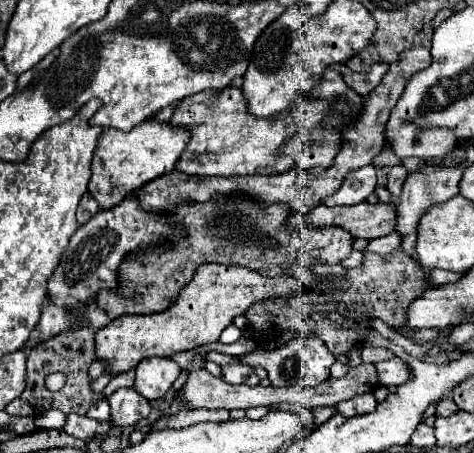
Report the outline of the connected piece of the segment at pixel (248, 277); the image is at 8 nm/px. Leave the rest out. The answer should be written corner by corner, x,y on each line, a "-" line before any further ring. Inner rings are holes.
204,263
194,271
192,281
182,287
180,295
168,309
148,315
124,315
98,329
96,357
110,363
108,371
122,373
134,369
146,357
172,357
174,351
188,351
198,345
218,343
222,329
228,327
234,317
242,315
254,301
302,290
304,286
292,277
270,279
240,265

